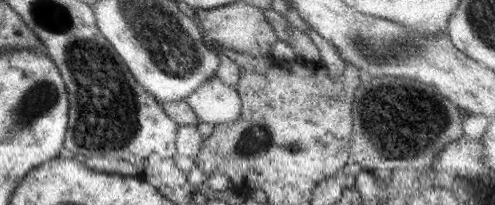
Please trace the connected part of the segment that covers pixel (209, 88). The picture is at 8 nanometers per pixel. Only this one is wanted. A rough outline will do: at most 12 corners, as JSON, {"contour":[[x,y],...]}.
{"contour":[[217,74],[184,100],[199,123],[233,123],[237,91]]}

